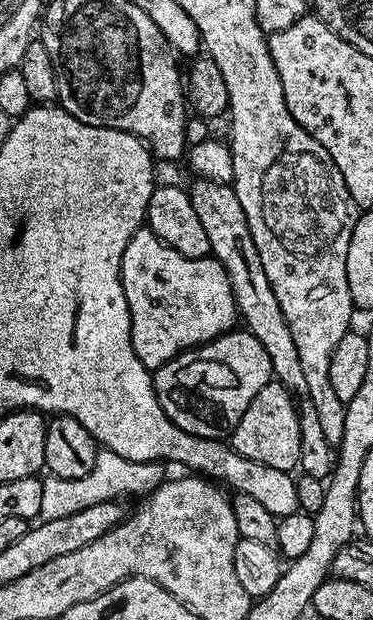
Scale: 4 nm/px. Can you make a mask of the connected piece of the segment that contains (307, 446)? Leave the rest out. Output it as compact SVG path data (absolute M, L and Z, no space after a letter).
M196 179L195 185L190 185L193 210L197 210L197 218L201 221L206 236L209 238L211 255L225 270L229 278L229 286L233 290L235 310L242 327L265 346L265 354L269 354L269 362L274 379L286 386L292 397L298 398L299 426L301 430L301 454L298 467L308 476L327 478L331 475L333 467L333 446L325 442L325 434L321 431L321 422L317 419L317 410L307 395L305 386L305 373L301 371L301 360L297 355L297 346L293 343L293 336L289 334L289 326L285 322L285 314L281 314L281 306L277 306L277 294L273 294L273 286L269 286L269 278L265 278L265 266L261 266L261 254L257 254L257 242L253 242L253 234L249 234L249 218L245 218L245 209L241 206L241 198L237 198L234 187L230 183Z

